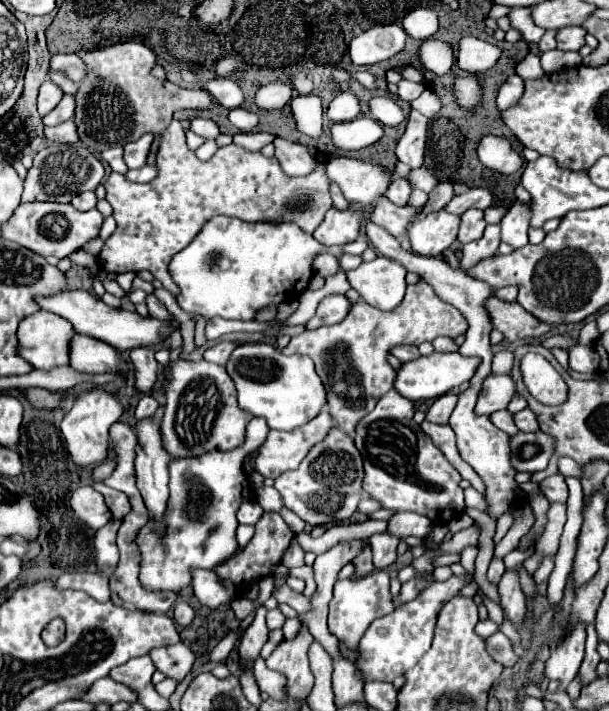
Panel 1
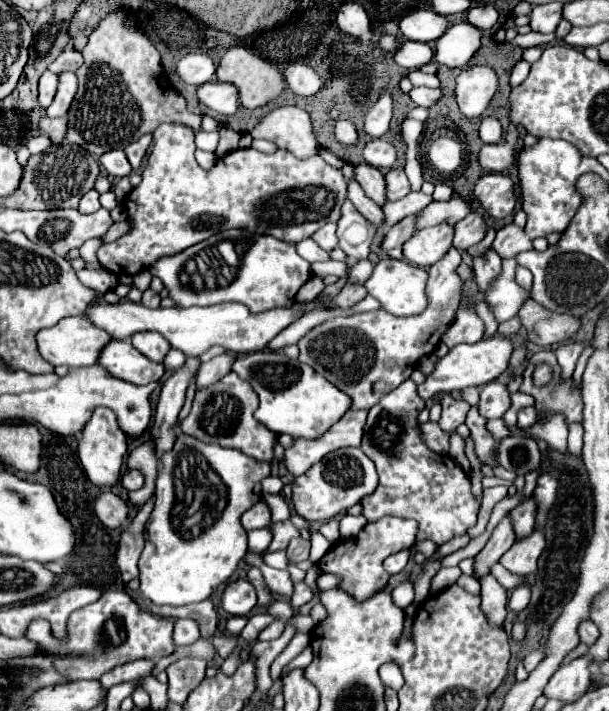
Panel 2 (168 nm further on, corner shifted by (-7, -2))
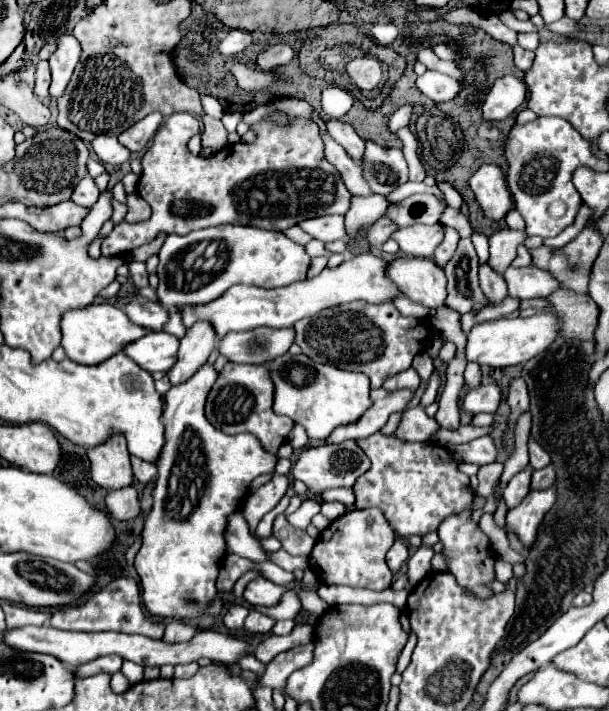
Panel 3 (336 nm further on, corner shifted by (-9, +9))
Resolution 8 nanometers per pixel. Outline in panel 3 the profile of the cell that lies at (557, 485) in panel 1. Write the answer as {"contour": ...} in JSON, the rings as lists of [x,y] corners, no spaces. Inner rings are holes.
{"contour":[[[534,440],[528,442],[528,450],[530,450],[530,466],[532,466],[534,470],[546,468],[546,466],[550,464],[548,452],[544,452],[544,448],[540,448],[540,444],[536,444]]]}

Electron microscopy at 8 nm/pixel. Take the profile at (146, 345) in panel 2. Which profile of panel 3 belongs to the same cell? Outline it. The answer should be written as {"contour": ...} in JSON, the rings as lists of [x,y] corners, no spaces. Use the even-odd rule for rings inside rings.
{"contour":[[[132,296],[128,306],[126,306],[128,318],[136,324],[142,326],[150,332],[162,332],[164,324],[168,322],[168,310],[160,308],[158,302],[150,302],[140,296]]]}

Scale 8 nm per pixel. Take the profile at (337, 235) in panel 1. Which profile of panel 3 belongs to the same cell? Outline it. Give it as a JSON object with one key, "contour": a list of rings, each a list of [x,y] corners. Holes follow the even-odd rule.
{"contour":[[[318,216],[298,224],[304,232],[322,242],[332,242],[344,238],[344,216]]]}

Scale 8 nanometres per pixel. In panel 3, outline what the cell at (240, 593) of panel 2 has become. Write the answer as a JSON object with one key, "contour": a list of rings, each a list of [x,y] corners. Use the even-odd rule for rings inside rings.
{"contour":[[[256,578],[246,586],[242,596],[250,606],[258,606],[258,604],[274,606],[288,588],[292,588],[292,586],[278,586],[266,578]]]}

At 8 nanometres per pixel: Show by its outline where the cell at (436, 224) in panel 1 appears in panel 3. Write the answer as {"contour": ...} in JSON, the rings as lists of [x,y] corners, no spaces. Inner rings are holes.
{"contour":[[[416,224],[416,226],[408,226],[408,228],[398,228],[392,234],[392,238],[398,242],[402,254],[430,258],[434,254],[436,246],[444,238],[444,226],[442,224],[434,224],[434,226]]]}

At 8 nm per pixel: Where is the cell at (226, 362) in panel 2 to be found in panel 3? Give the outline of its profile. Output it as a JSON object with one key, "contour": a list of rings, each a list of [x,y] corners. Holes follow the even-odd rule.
{"contour":[[[210,362],[204,364],[188,382],[180,386],[172,386],[166,392],[166,410],[164,410],[166,444],[156,460],[158,480],[152,492],[154,502],[152,502],[152,510],[144,518],[142,546],[134,558],[134,568],[140,576],[146,608],[154,616],[180,618],[184,622],[204,616],[208,602],[218,594],[216,578],[226,556],[228,516],[240,512],[240,502],[248,494],[250,482],[260,474],[272,474],[278,460],[274,454],[262,448],[256,436],[248,436],[248,434],[228,436],[212,428],[212,424],[208,424],[204,416],[204,402],[216,378],[218,372]]]}

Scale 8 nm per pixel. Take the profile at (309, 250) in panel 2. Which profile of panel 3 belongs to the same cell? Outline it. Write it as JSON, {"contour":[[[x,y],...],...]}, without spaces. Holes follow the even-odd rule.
{"contour":[[[292,226],[292,228],[288,228],[288,230],[286,230],[286,236],[292,238],[296,244],[302,244],[302,246],[308,244],[308,242],[312,240],[312,236],[308,236],[300,226]]]}

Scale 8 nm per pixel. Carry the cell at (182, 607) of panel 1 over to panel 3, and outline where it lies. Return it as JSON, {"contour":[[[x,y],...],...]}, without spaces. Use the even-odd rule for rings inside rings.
{"contour":[[[172,620],[172,622],[168,622],[168,626],[166,626],[164,640],[166,640],[166,642],[186,642],[186,640],[190,640],[194,634],[196,634],[196,628],[194,628],[192,624],[186,624],[186,622],[182,622],[182,620]]]}

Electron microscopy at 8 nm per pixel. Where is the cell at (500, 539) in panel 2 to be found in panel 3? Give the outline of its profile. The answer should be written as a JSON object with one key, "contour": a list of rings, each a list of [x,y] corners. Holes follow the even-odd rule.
{"contour":[[[526,468],[522,472],[518,472],[506,486],[504,490],[504,502],[506,502],[506,508],[514,508],[520,504],[520,500],[524,500],[524,496],[528,494],[528,484],[530,484],[530,474],[532,468]]]}

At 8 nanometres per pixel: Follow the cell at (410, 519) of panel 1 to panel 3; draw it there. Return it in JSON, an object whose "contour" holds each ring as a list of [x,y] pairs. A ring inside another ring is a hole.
{"contour":[[[380,508],[352,510],[336,518],[326,530],[322,530],[316,546],[310,552],[310,568],[324,584],[342,584],[350,588],[386,590],[392,584],[392,572],[384,560],[386,552],[394,544],[396,534]]]}

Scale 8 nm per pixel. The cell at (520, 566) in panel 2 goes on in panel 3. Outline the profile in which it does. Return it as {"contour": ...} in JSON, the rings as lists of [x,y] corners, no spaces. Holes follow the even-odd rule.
{"contour":[[[548,488],[548,490],[540,490],[540,492],[530,492],[522,502],[520,506],[512,508],[508,514],[506,514],[506,522],[508,522],[508,532],[514,534],[524,550],[528,552],[532,548],[532,544],[536,542],[536,534],[538,534],[538,528],[544,520],[544,514],[552,508],[556,500],[556,492],[554,488]]]}

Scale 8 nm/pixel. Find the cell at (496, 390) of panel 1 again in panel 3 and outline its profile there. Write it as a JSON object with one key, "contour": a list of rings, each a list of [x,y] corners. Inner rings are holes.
{"contour":[[[484,384],[478,390],[472,390],[464,398],[464,408],[472,414],[490,412],[494,414],[502,402],[502,390],[498,384]]]}

